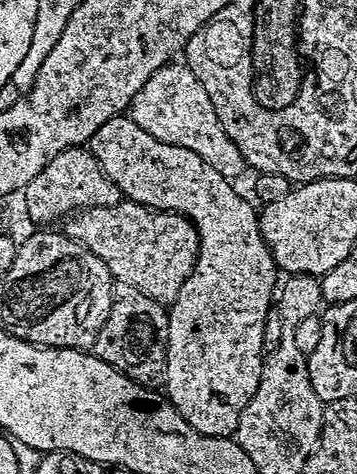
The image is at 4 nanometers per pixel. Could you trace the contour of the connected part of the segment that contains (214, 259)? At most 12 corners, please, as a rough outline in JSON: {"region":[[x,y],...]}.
{"region":[[131,117],[90,149],[127,201],[182,214],[196,267],[162,386],[231,439],[258,392],[278,267],[258,210]]}

